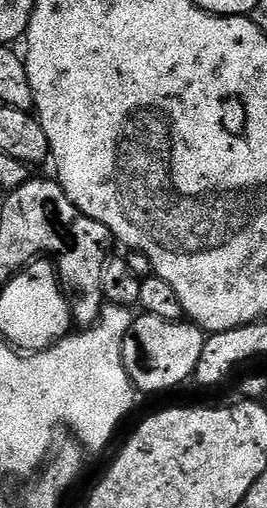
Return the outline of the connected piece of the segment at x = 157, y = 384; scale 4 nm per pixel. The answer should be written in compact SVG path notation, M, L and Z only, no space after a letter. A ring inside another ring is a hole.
M139 313L128 328L128 336L124 336L124 368L139 391L158 394L161 390L174 390L181 382L194 378L194 369L200 364L200 352L204 352L206 340L204 331L189 320L173 322Z

